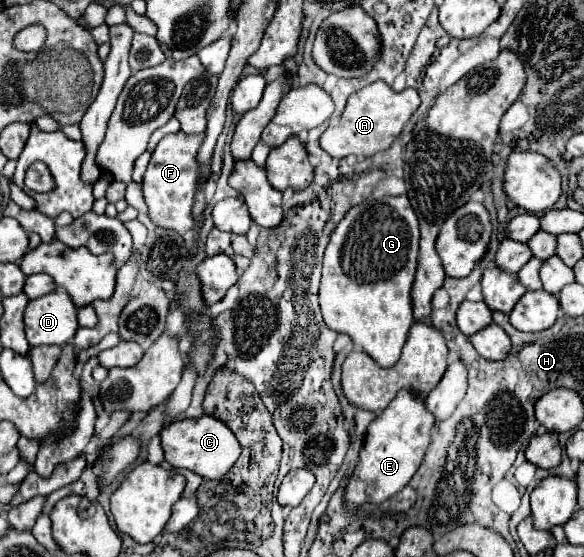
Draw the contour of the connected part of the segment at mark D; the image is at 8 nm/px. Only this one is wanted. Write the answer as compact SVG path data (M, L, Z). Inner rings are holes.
M54 290L46 296L28 300L24 312L28 344L68 344L78 330L76 312L76 306L64 290Z

